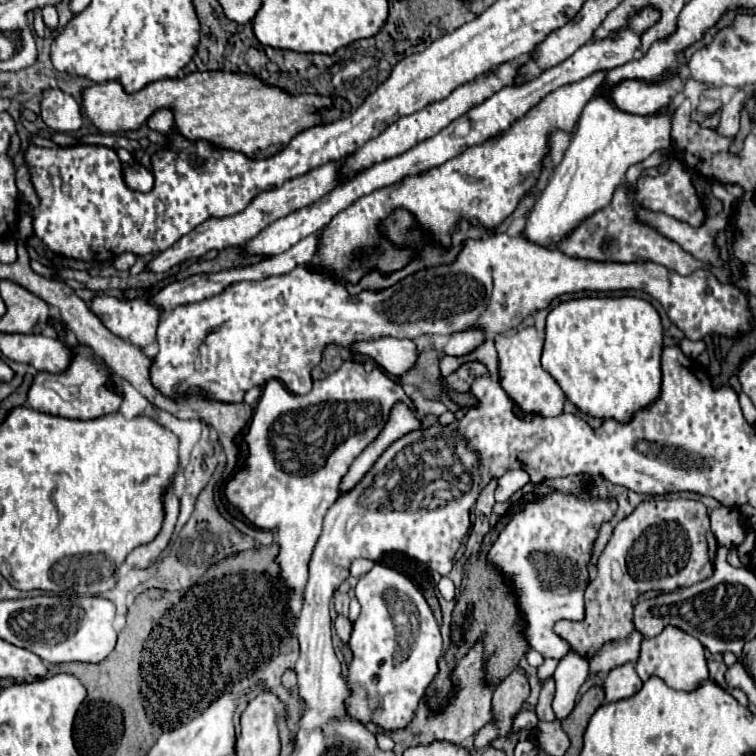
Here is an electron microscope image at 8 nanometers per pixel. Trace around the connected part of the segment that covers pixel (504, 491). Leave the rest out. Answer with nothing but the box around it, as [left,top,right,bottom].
[495,470,529,502]

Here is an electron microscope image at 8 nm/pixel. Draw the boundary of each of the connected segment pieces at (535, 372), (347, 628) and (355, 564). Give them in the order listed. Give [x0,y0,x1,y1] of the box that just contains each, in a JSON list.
[[495,326,565,416],[334,615,353,642],[351,558,375,578]]

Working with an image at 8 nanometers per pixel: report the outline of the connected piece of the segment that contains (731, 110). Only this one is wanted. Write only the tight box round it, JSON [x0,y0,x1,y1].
[717,90,745,136]

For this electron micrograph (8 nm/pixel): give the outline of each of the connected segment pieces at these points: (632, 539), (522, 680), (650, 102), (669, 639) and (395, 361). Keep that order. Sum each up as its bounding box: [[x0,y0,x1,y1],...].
[[555,498,717,656],[475,668,529,748],[611,76,683,114],[635,626,709,690],[355,338,419,378]]

